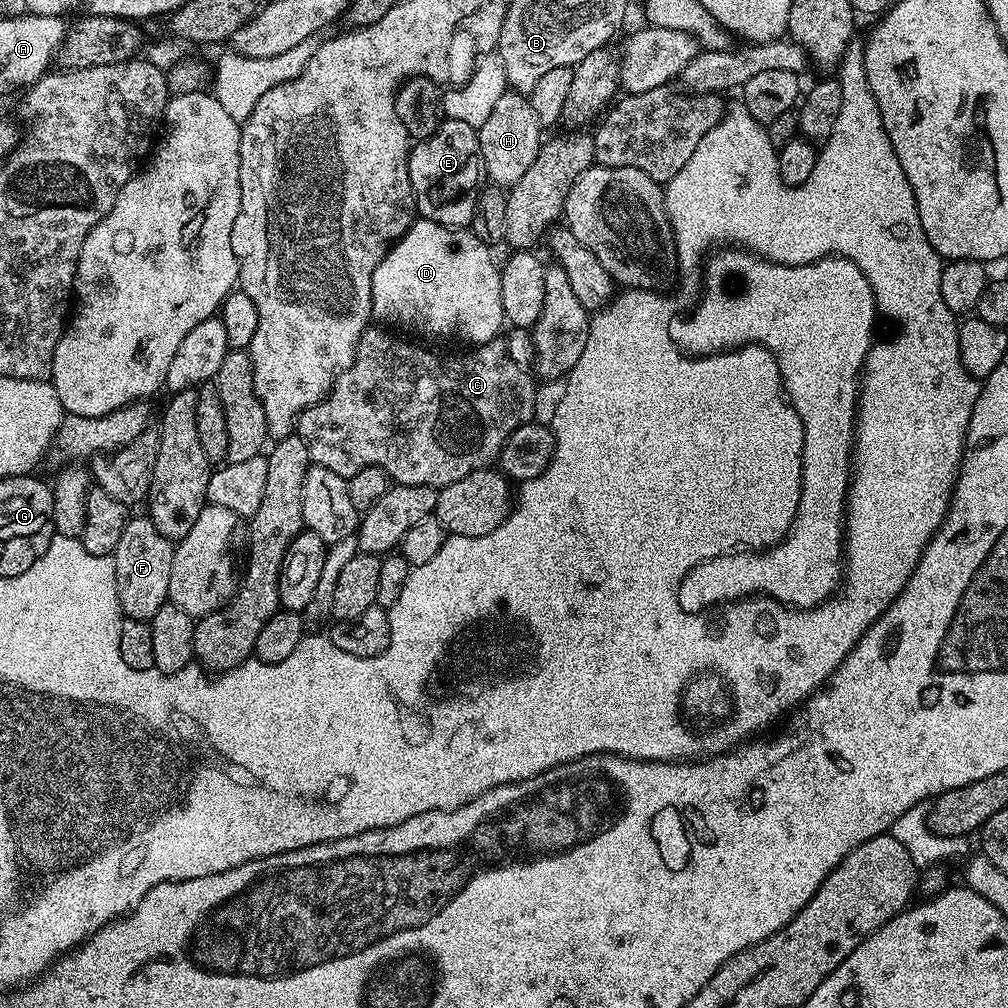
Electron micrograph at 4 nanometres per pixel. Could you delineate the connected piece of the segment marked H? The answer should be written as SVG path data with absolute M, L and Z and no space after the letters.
M507 91L498 98L494 111L478 130L482 158L484 159L485 177L495 187L509 189L526 174L526 169L538 158L538 150L542 143L542 125L538 122L538 114L534 114L534 106L530 106L527 95L522 92Z

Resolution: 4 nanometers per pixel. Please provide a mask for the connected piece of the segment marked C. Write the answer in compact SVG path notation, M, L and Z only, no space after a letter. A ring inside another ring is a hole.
M369 326L358 342L356 357L352 365L337 376L335 382L332 383L332 391L319 404L305 410L296 421L295 435L301 436L306 442L308 459L312 464L321 464L326 470L334 470L334 474L345 478L358 474L358 470L366 466L378 466L388 471L389 476L397 484L430 486L439 490L450 482L458 482L458 478L466 478L466 474L474 470L489 467L499 457L508 435L518 430L518 426L529 423L535 417L532 416L536 412L536 388L532 385L533 377L531 375L528 377L524 373L527 371L521 365L516 364L514 358L510 358L507 343L503 339L497 338L488 344L481 344L475 351L468 350L465 356L452 356L449 360L443 360L442 357L435 356L434 353L427 352L426 349L419 348L416 344L407 344L406 341L399 340L391 334L396 335L383 327Z

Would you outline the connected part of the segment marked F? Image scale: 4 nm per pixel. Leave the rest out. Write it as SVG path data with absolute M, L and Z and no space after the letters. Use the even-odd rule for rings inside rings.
M133 515L129 519L114 553L120 610L127 619L150 622L161 606L168 603L173 551L173 541L166 539L147 515Z

